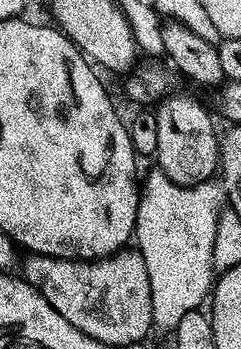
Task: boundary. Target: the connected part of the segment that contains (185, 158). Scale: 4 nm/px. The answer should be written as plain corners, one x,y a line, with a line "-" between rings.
168,94
155,105
158,122
158,150
154,160
158,162
159,171
166,174
174,183
183,188
191,188
193,184
202,184
217,175
220,166
221,137
216,136
216,124
212,121
213,113
195,104
188,96

